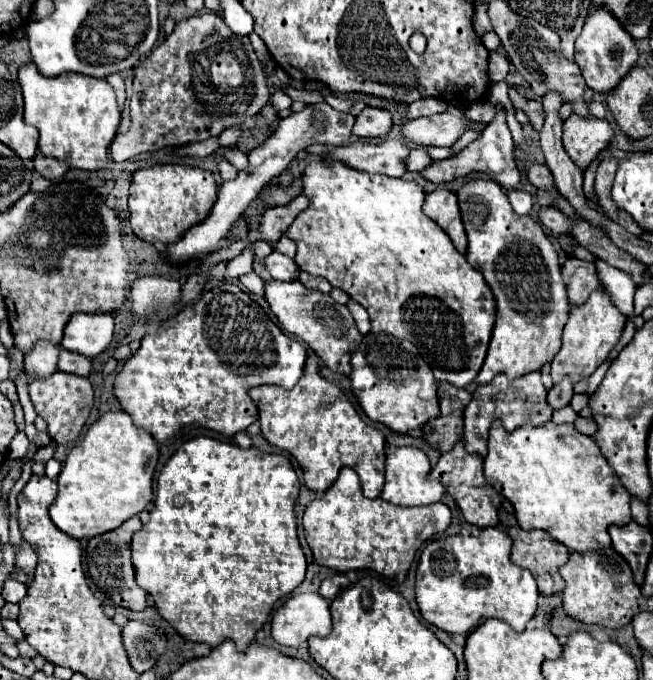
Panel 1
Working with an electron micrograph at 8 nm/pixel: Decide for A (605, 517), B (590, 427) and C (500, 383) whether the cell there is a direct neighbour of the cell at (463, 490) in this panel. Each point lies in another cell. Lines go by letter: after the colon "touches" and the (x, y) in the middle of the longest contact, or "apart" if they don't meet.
A: touches (488, 481)
B: apart
C: touches (471, 452)

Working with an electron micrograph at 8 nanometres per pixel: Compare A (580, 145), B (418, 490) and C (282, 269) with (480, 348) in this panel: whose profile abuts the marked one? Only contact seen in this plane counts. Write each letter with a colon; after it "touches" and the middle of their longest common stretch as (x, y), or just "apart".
A: apart
B: apart
C: touches (297, 264)

